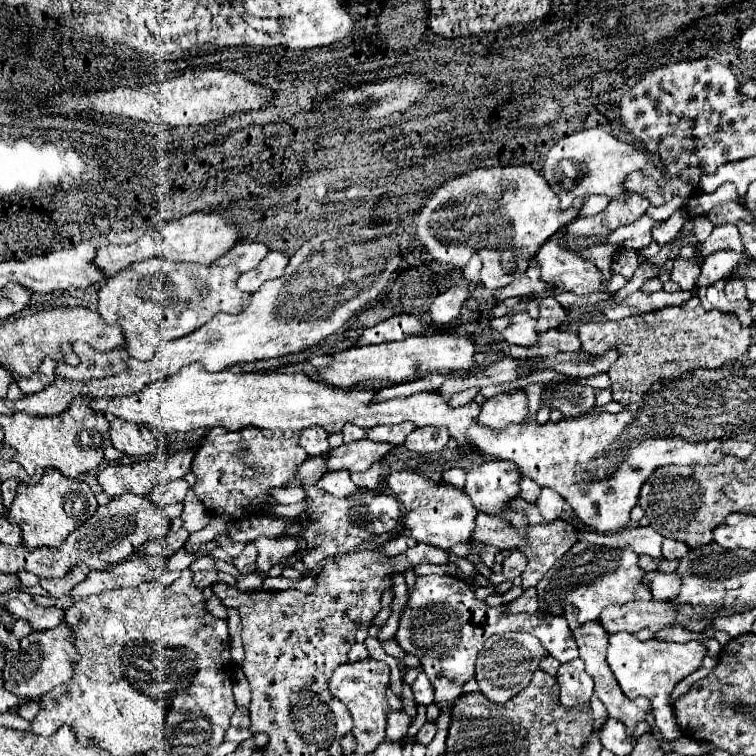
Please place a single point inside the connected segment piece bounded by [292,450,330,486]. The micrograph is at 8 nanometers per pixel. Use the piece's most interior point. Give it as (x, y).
(313, 468)

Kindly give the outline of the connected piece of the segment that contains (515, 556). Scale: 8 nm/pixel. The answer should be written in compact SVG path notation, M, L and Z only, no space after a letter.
M514 550L502 563L502 571L499 573L493 572L489 579L493 584L512 581L522 574L526 565L527 560L525 555L518 550Z

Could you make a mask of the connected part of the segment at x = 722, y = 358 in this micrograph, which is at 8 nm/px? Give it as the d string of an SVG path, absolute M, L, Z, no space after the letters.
M666 306L648 314L638 314L630 316L628 320L620 322L586 322L578 328L578 336L582 342L582 352L588 352L590 356L600 356L608 350L618 350L618 360L616 364L608 370L610 376L610 392L612 400L620 404L630 404L638 402L644 392L658 380L662 378L678 378L680 374L692 370L692 368L720 368L726 360L738 360L742 354L750 348L752 344L752 328L742 326L736 314L726 314L720 312L718 308L714 310L704 310L704 308L694 308L694 310L684 310L680 306Z

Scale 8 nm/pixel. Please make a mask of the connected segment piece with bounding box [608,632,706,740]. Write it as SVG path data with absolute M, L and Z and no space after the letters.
M616 632L610 636L608 644L608 666L612 668L622 692L632 700L638 696L644 696L654 706L656 724L666 736L666 740L678 740L680 728L676 720L672 718L672 704L670 694L674 686L684 680L688 674L698 670L702 666L702 660L706 658L706 646L702 642L666 642L666 640L638 640L634 634L628 632Z

